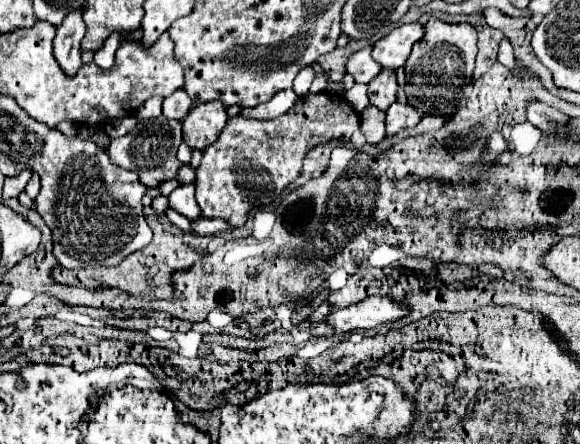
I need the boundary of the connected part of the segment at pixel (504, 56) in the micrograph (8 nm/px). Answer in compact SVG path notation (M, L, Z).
M506 38L500 42L500 52L498 52L498 60L512 72L512 74L518 74L520 72L520 66L510 50L510 42L506 42Z

